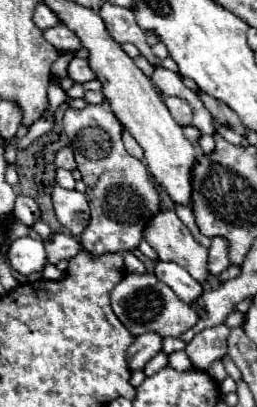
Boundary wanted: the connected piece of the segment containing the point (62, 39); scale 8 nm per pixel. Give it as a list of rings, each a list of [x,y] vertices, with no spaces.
[[[66,25],[46,29],[44,37],[46,37],[46,41],[50,41],[60,51],[78,51],[82,47],[80,39]]]

